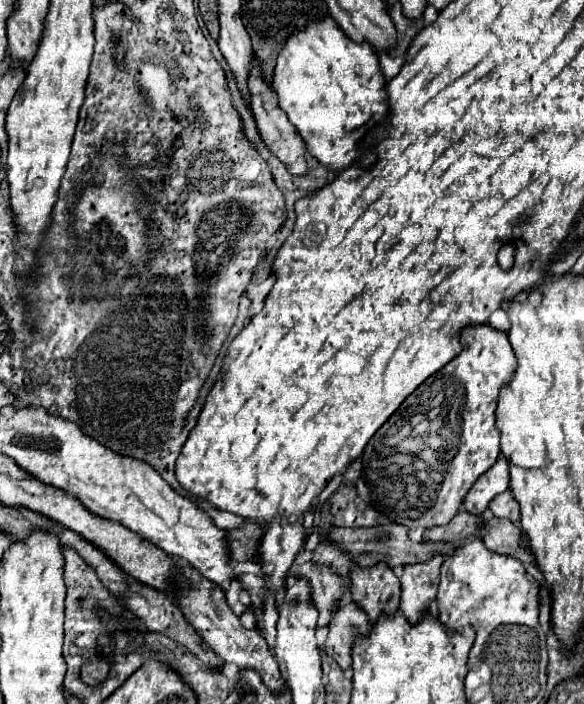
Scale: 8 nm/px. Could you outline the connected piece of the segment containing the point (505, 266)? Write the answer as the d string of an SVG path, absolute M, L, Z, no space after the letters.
M509 241L509 243L505 243L505 245L499 249L497 261L499 261L499 265L501 265L503 271L509 271L509 269L513 267L513 261L515 261L515 247L517 247L517 245L511 245L511 241Z

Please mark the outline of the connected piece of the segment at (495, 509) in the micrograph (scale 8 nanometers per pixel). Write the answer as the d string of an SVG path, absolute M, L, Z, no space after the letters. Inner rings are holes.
M507 489L505 493L499 493L499 497L495 497L489 503L489 509L497 517L505 517L505 519L511 519L511 521L519 519L519 503L515 501L511 489Z

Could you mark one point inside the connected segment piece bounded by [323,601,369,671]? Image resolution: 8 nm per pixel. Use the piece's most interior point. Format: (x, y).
(348, 618)

